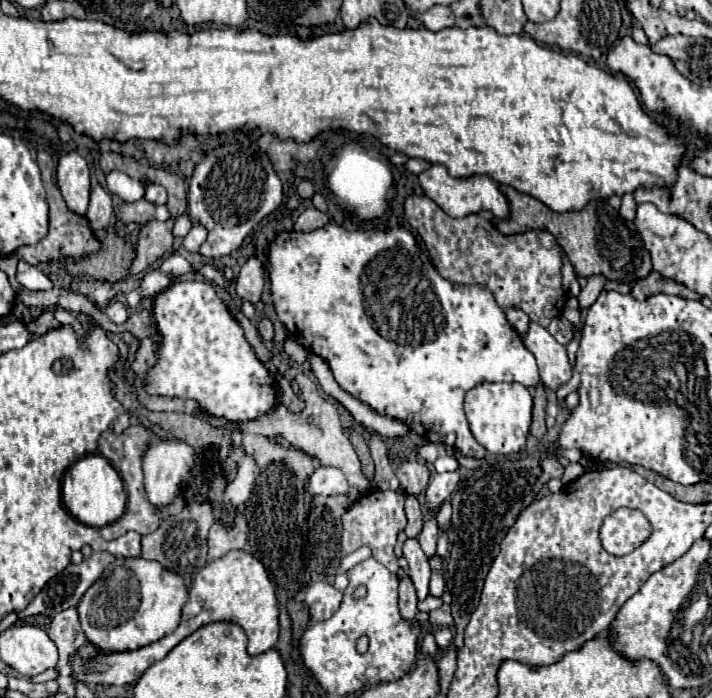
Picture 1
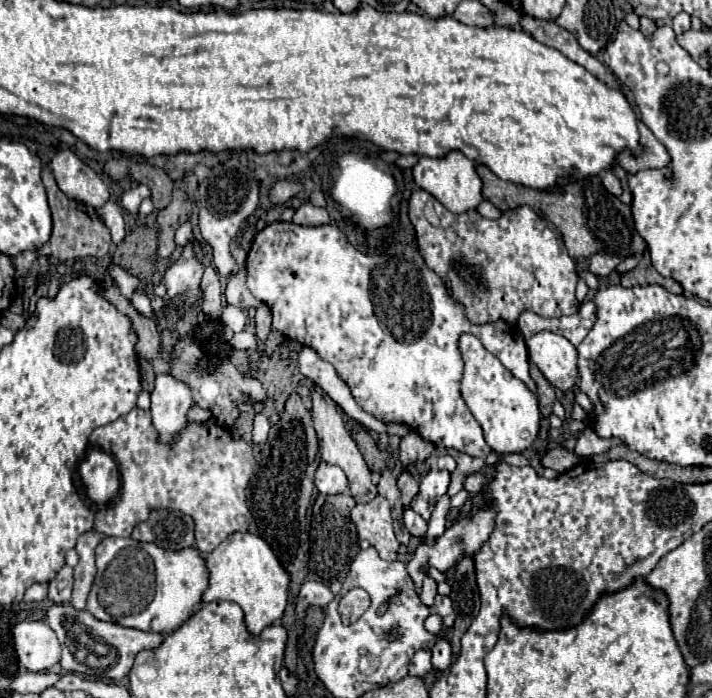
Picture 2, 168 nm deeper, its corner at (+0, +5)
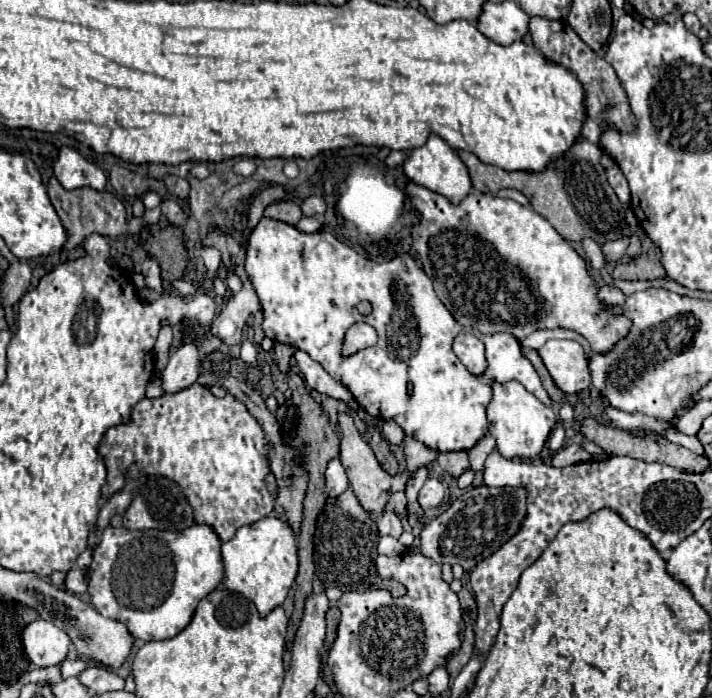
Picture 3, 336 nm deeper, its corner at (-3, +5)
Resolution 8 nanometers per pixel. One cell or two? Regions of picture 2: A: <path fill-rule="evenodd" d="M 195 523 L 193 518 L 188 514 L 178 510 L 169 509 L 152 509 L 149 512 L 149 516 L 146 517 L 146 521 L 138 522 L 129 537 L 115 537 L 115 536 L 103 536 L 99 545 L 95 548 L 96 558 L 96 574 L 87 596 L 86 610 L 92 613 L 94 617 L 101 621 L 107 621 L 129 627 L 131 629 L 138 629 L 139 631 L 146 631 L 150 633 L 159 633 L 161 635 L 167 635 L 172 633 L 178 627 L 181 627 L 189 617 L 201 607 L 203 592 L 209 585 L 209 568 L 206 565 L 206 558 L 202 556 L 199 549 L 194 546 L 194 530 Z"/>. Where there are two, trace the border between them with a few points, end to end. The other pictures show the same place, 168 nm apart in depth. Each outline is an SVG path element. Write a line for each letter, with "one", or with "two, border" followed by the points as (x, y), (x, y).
A: two, border (129, 536), (137, 540), (154, 542), (165, 548), (176, 549), (184, 546), (193, 546)

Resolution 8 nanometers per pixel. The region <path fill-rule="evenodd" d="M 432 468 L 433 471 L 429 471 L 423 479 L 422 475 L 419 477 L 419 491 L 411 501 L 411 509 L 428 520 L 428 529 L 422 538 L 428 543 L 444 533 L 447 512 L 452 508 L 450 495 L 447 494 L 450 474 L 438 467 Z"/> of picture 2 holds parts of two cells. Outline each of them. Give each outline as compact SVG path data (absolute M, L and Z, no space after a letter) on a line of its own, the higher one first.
M435 466L432 468L433 471L429 471L423 479L422 475L419 477L419 491L411 501L411 509L420 513L425 520L430 519L438 498L447 494L447 487L451 479L447 471Z
M446 494L438 498L436 505L433 508L433 512L428 519L428 529L426 535L422 538L425 542L432 543L434 538L442 535L446 529L447 512L450 511L452 505L450 505L450 495Z

